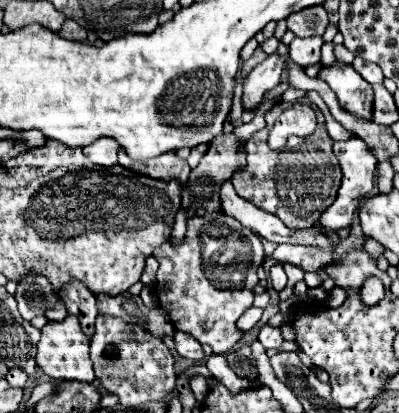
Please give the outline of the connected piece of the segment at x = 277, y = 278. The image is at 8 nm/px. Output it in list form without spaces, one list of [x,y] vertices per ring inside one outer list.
[[[274,264],[270,268],[270,280],[272,280],[272,286],[276,292],[282,292],[286,288],[286,272],[280,264]]]

